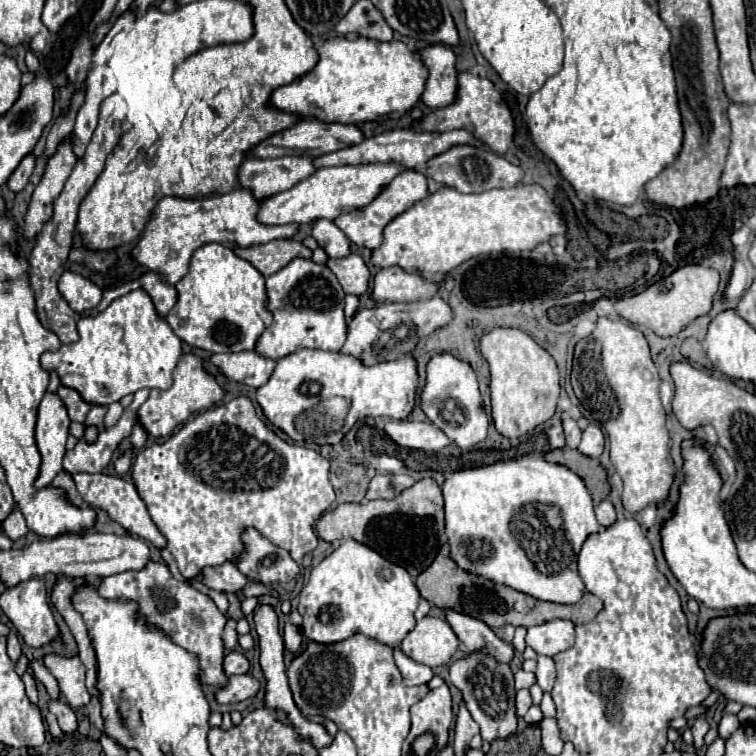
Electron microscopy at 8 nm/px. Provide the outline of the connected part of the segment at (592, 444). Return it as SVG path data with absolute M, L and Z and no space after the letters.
M588 425L586 431L582 433L582 441L580 441L578 451L586 457L598 459L604 451L604 433L602 433L602 429L596 427L596 425Z

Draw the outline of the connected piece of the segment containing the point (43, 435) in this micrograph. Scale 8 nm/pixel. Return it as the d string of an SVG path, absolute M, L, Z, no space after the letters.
M46 393L38 407L38 423L36 423L36 443L42 455L42 469L36 481L38 489L50 485L56 473L62 471L68 427L70 417L62 399L58 397L58 393Z

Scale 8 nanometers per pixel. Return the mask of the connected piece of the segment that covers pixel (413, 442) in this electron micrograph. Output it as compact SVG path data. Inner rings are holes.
M388 421L384 431L402 447L435 453L448 447L448 437L434 423L420 421Z

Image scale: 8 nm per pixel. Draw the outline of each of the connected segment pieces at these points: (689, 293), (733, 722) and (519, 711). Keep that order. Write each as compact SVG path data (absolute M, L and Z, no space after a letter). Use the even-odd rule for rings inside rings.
M686 265L674 271L670 277L656 281L646 291L628 299L614 301L614 305L620 311L620 315L630 323L644 325L660 337L674 337L694 319L708 315L712 311L712 299L718 291L718 283L720 283L718 271L704 265Z
M724 714L718 725L718 737L726 740L741 723L734 714Z
M520 689L520 691L516 693L516 715L518 715L518 717L524 717L530 707L532 707L530 691L528 691L528 689Z

